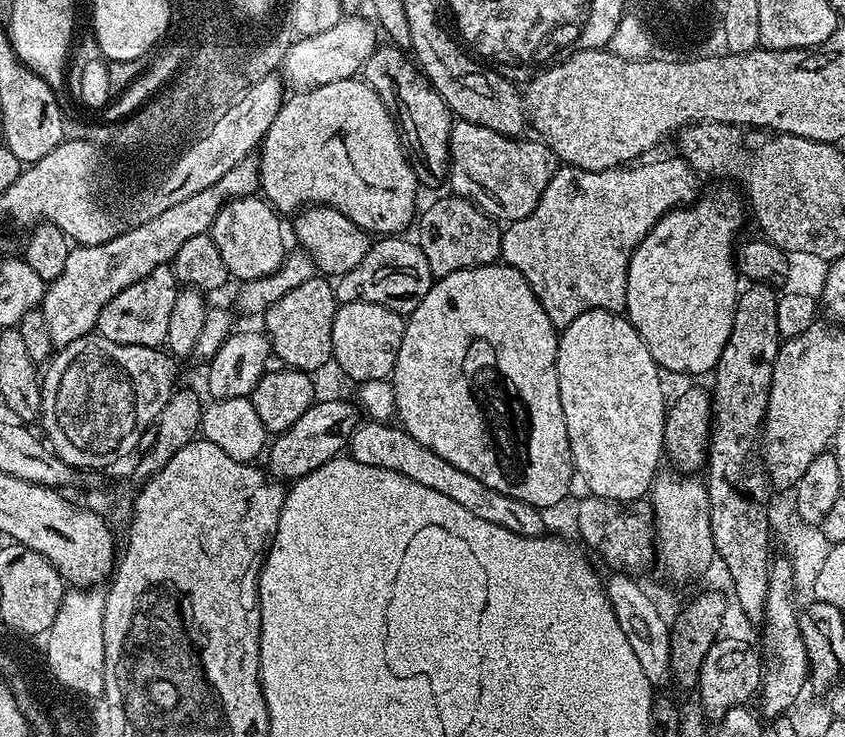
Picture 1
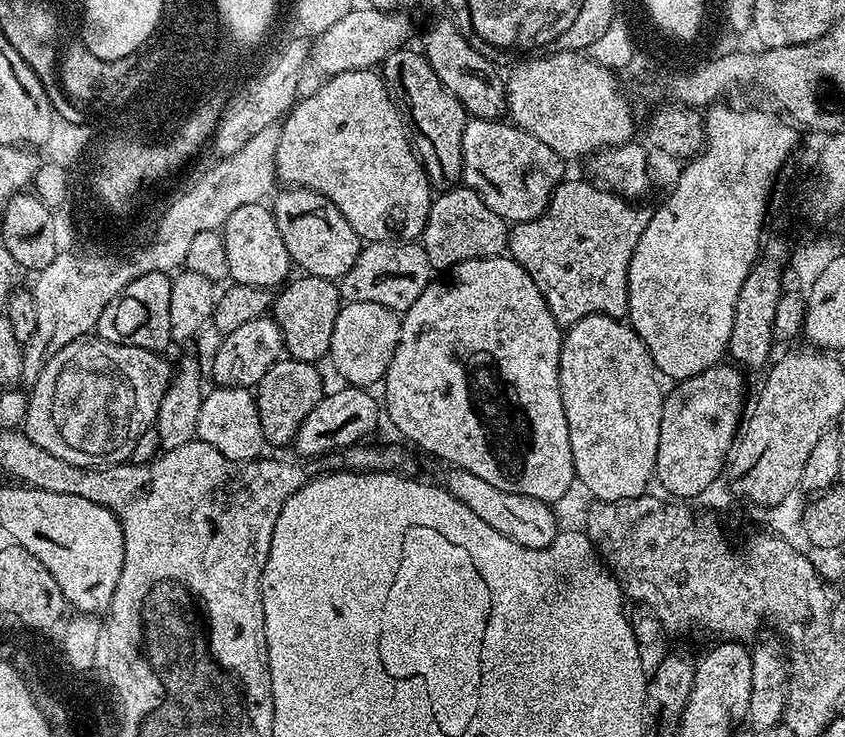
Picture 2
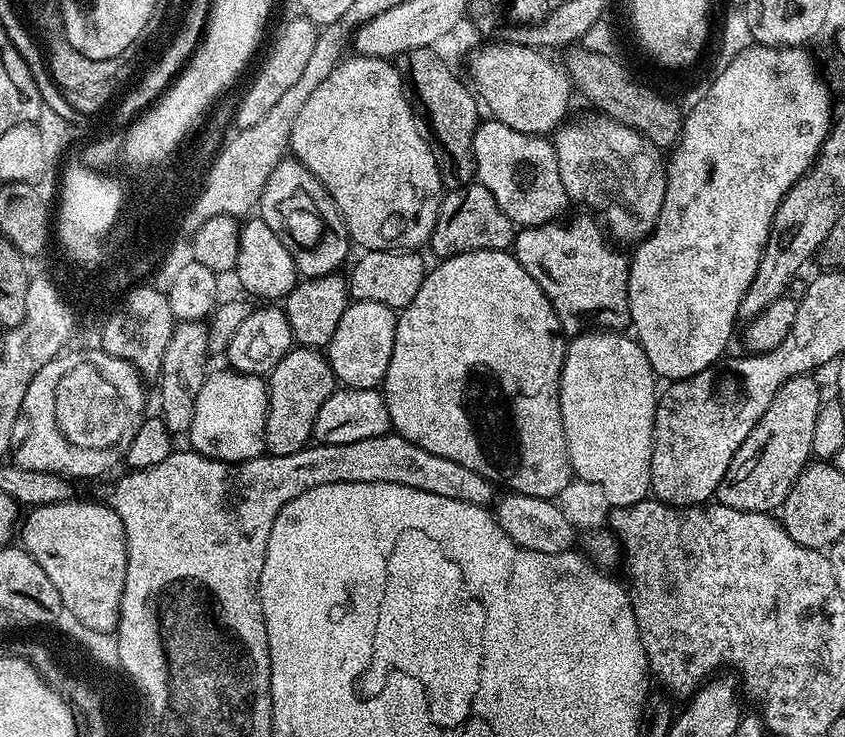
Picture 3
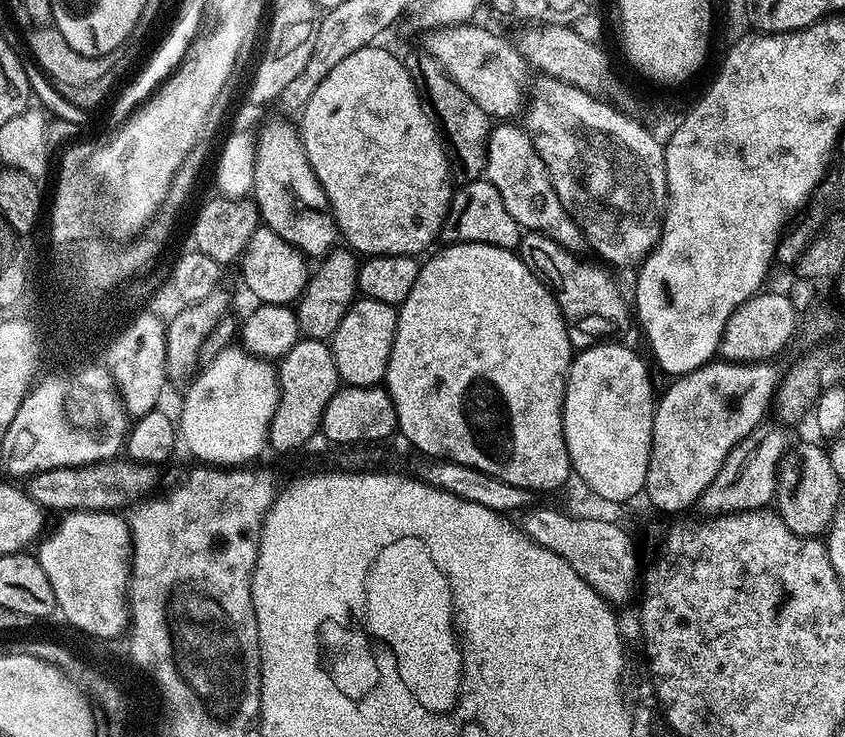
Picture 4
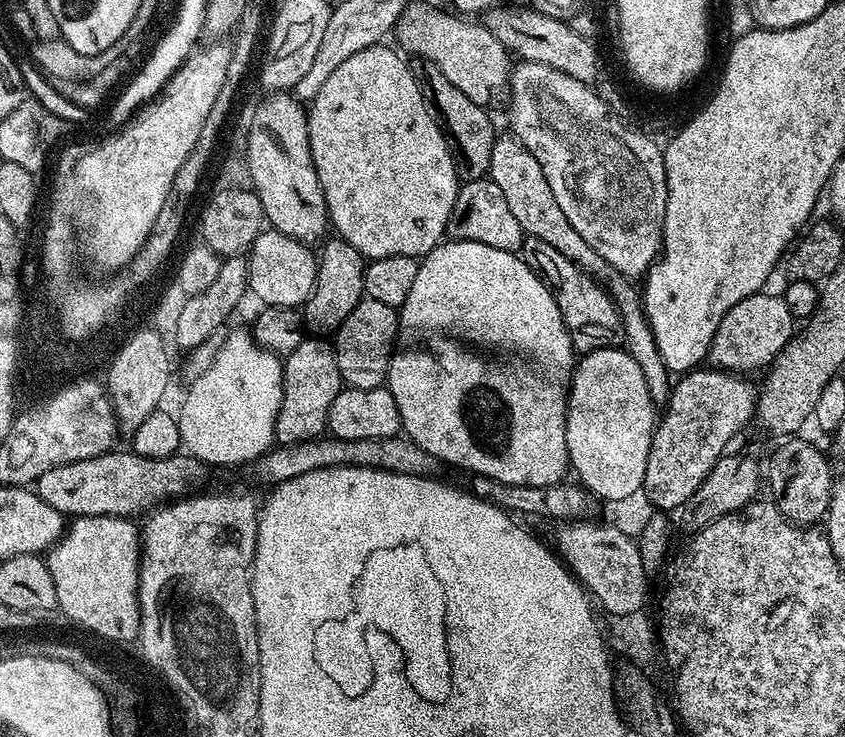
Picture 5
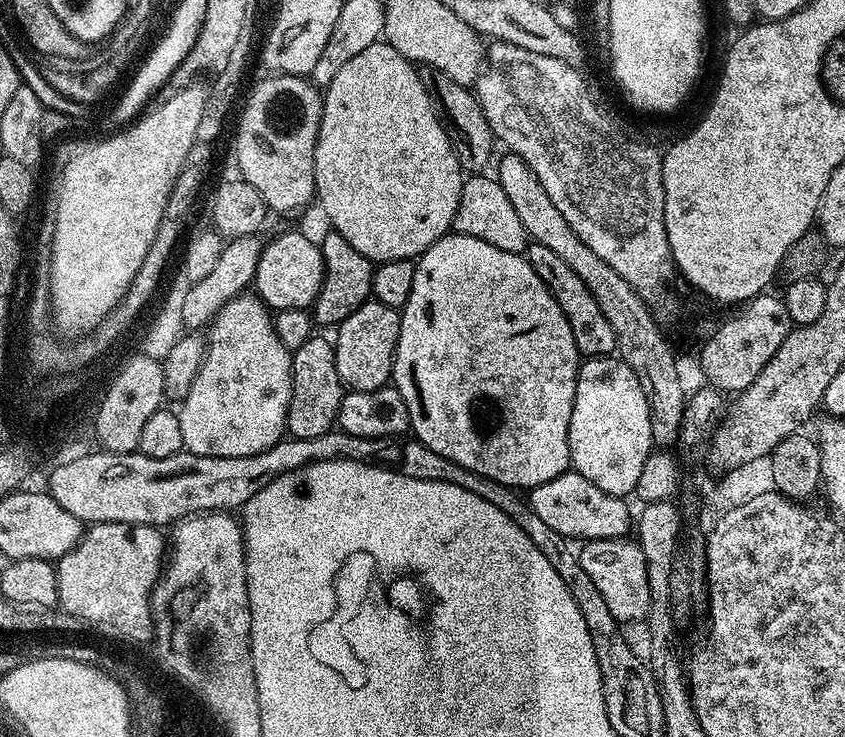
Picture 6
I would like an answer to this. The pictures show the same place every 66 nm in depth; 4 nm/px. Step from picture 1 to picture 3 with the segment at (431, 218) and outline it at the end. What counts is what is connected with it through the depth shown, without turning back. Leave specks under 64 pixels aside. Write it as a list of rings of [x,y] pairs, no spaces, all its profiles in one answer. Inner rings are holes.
[[[478,182],[467,184],[464,188],[453,188],[440,202],[440,213],[432,231],[430,249],[436,258],[447,258],[477,252],[478,250],[494,250],[502,252],[513,247],[517,229],[512,220],[494,202],[494,194],[486,190]]]

